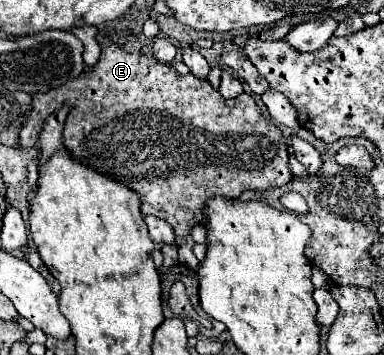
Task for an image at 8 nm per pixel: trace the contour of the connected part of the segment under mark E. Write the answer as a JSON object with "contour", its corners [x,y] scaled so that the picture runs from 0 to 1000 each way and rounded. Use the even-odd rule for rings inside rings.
{"contour":[[[255,96],[255,124],[266,130],[266,152],[240,203],[130,259],[83,265],[83,321],[73,349],[52,366],[57,417],[89,417],[120,332],[161,293],[182,293],[188,310],[167,349],[167,411],[182,434],[203,456],[359,541],[370,603],[432,620],[458,665],[495,665],[500,642],[531,625],[536,575],[568,552],[609,563],[641,535],[682,541],[734,530],[760,507],[745,394],[729,361],[682,321],[672,287],[651,265],[635,259],[620,276],[589,282],[547,231],[526,231],[500,208],[474,214],[448,186],[411,180],[365,141],[323,141],[271,96]]]}

